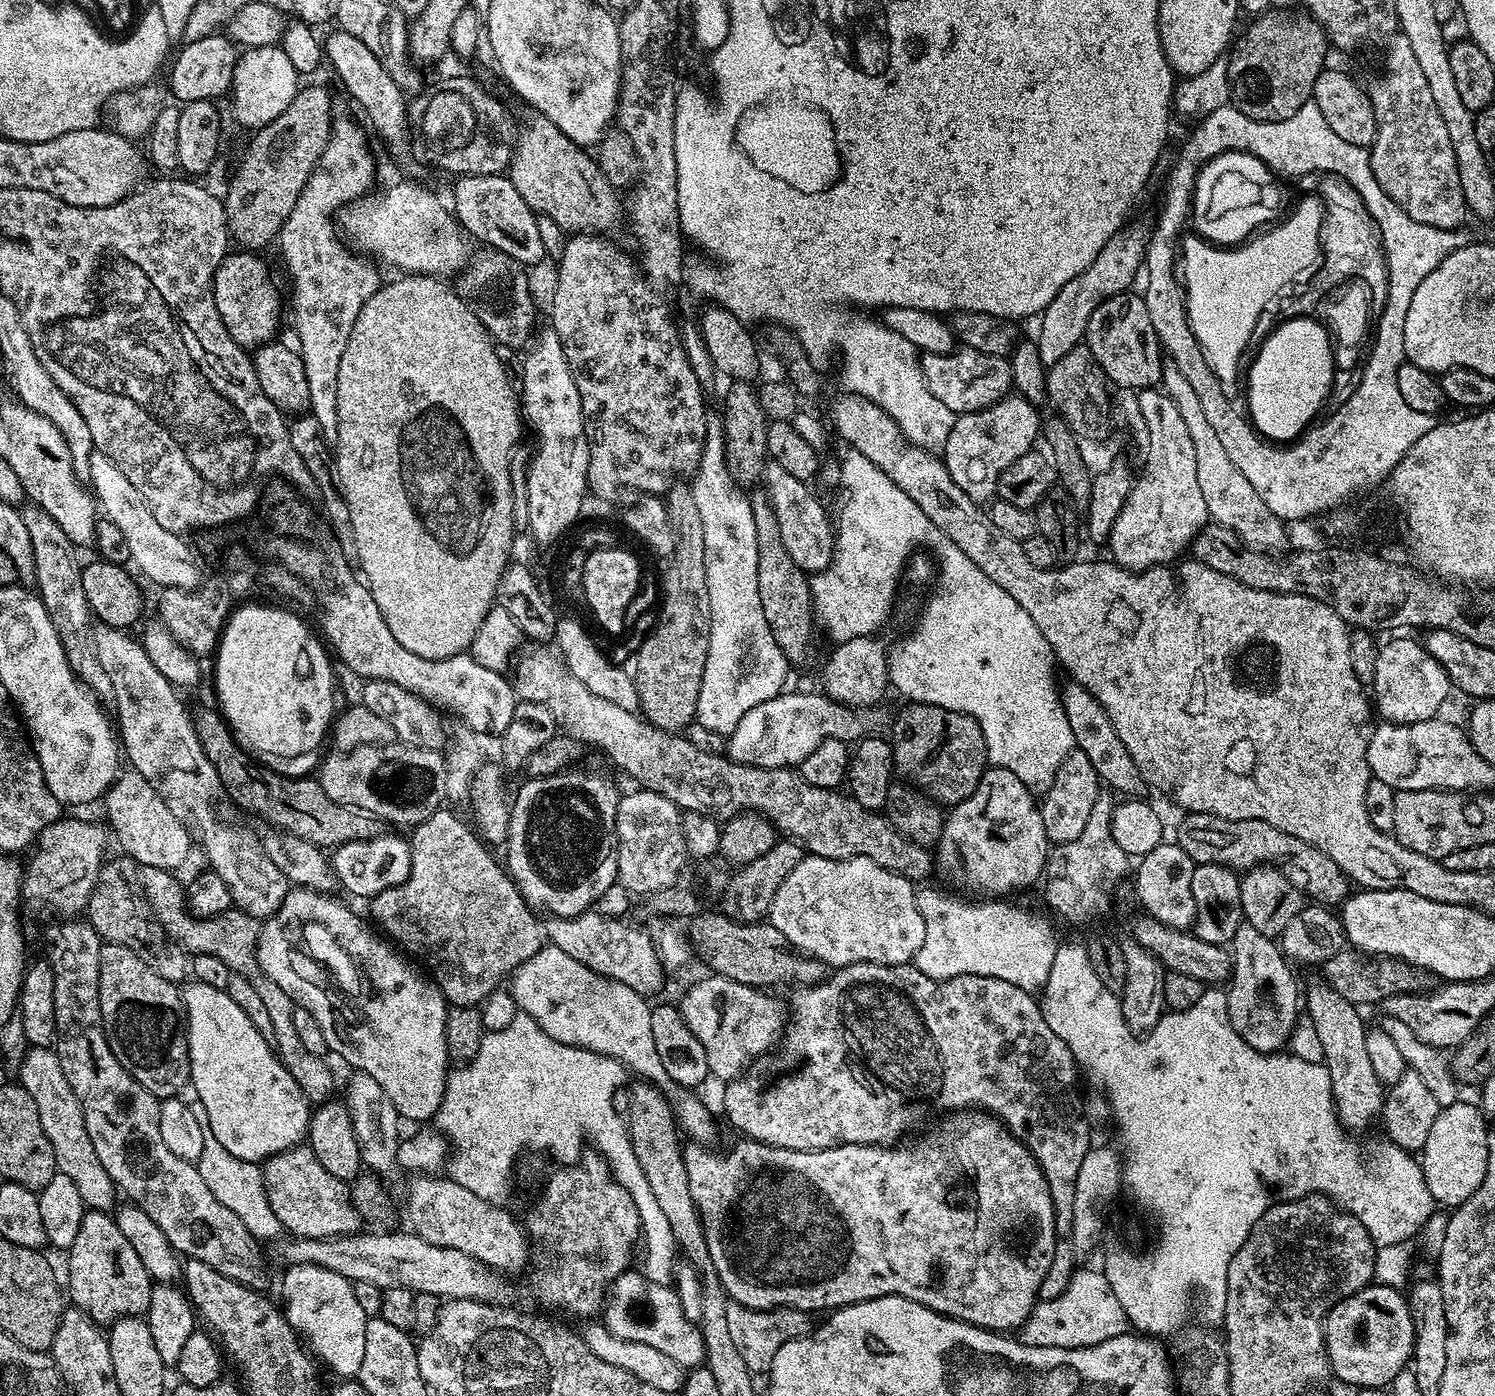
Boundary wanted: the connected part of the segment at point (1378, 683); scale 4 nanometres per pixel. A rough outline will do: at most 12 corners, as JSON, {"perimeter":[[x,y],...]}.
{"perimeter":[[1421,641],[1379,647],[1371,687],[1392,724],[1435,719],[1452,691]]}

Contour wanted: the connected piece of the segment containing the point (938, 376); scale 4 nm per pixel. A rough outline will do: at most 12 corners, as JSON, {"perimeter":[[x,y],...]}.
{"perimeter":[[973,348],[923,357],[930,394],[957,414],[1001,403],[1011,363]]}

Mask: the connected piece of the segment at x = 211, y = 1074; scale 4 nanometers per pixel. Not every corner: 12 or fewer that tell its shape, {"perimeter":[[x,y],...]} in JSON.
{"perimeter":[[183,985],[190,1088],[234,1158],[303,1145],[313,1109],[225,989]]}

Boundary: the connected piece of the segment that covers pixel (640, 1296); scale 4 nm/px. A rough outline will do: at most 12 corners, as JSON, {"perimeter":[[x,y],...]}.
{"perimeter":[[639,1271],[612,1281],[602,1323],[686,1370],[705,1363],[703,1334],[675,1287]]}

